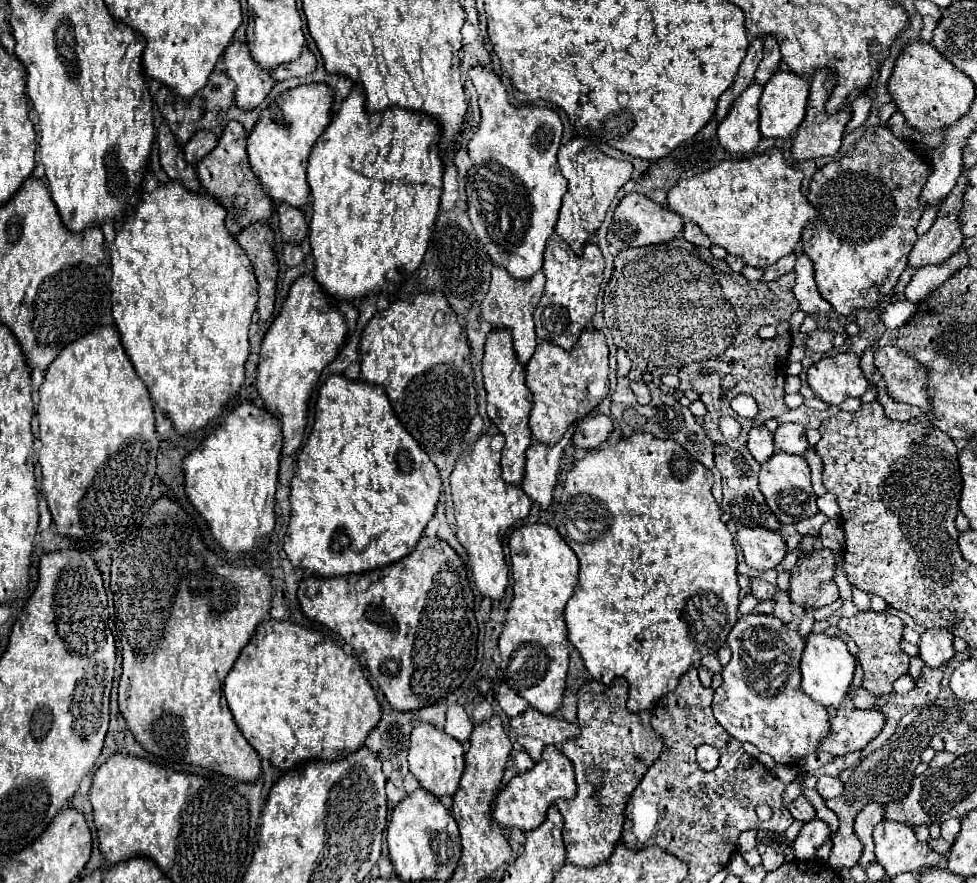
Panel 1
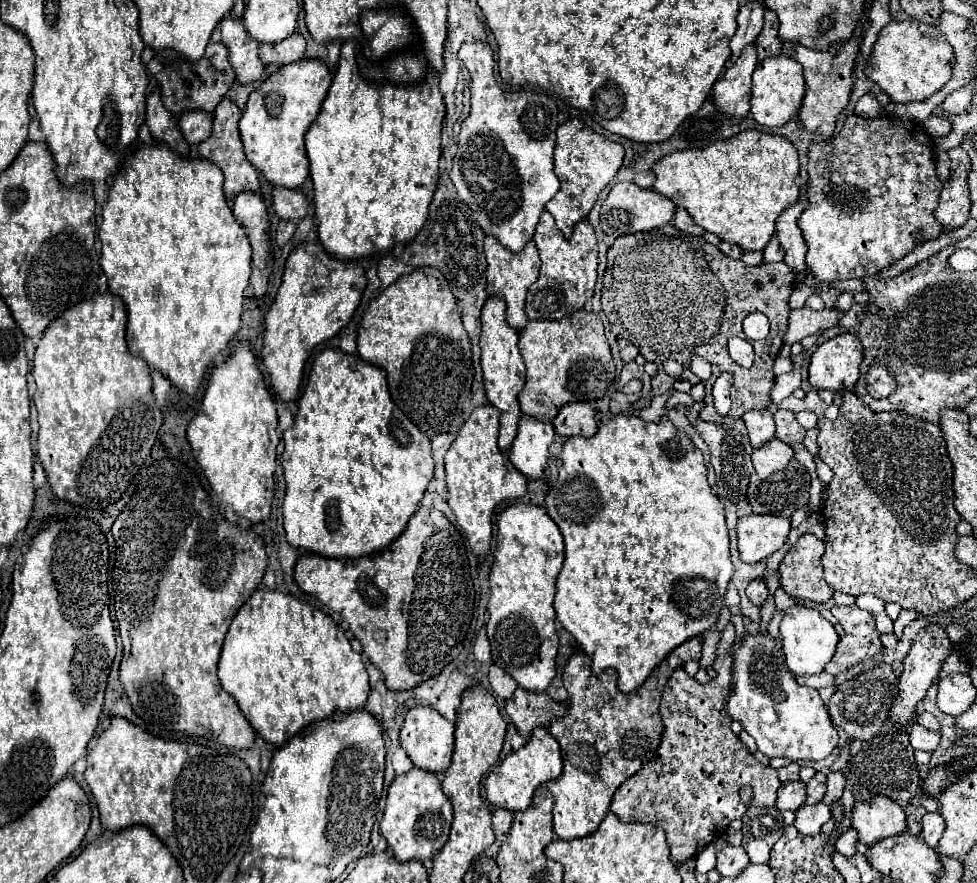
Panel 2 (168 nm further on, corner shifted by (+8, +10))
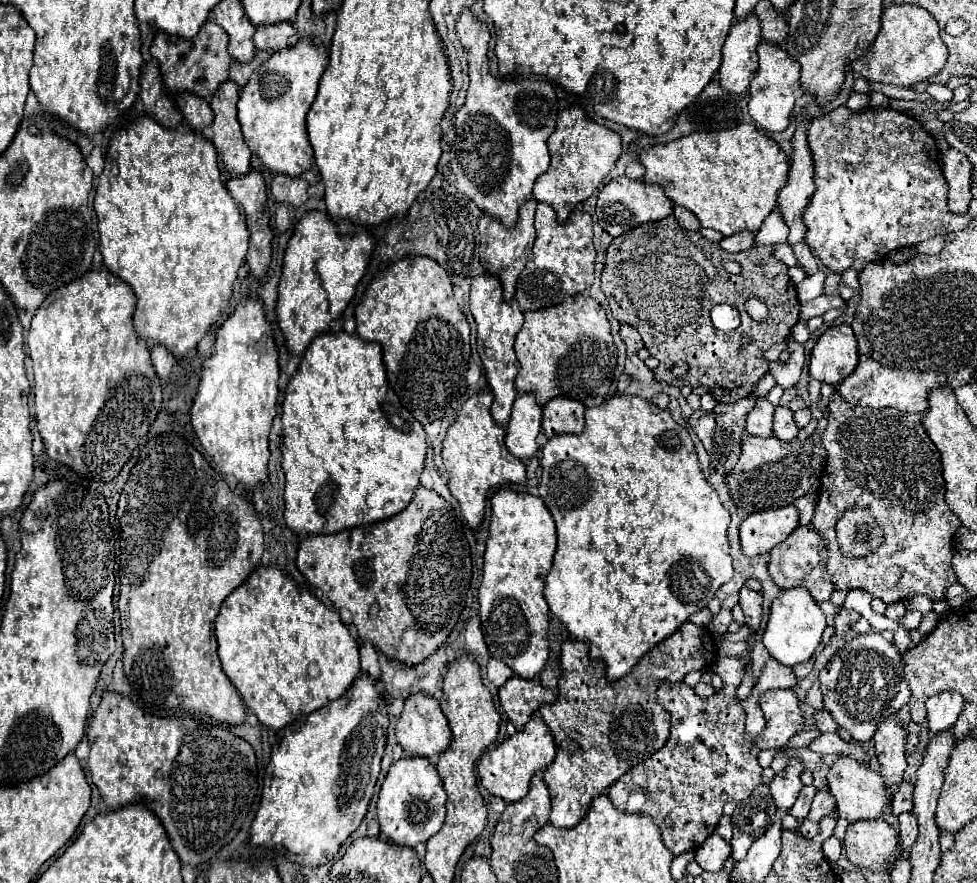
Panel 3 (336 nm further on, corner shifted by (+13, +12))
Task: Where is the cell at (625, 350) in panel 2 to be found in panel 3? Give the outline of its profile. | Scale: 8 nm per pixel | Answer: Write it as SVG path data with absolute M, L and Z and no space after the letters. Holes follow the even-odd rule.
M621 325L619 329L625 345L627 345L627 355L635 355L639 349L643 349L643 339L639 335L639 331L631 325Z

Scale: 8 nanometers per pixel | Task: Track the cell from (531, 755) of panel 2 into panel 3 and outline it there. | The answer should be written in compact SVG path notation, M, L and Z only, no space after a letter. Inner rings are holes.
M533 715L529 719L529 723L525 725L523 731L517 731L513 733L509 739L505 739L503 743L487 749L481 759L479 759L479 765L477 765L477 771L479 771L479 779L481 779L481 785L491 793L491 795L497 795L501 799L505 799L507 803L513 803L513 801L519 801L525 797L525 793L529 791L529 781L531 777L545 769L547 765L553 763L553 757L555 757L555 741L553 741L553 735L549 731L549 727L543 723L543 719L539 715Z

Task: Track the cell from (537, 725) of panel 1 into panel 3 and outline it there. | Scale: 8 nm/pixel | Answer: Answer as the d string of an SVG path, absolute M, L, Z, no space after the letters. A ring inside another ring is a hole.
M513 675L503 687L499 687L501 707L517 729L523 729L541 705L553 703L555 699L555 693L543 687L539 679L521 679Z

